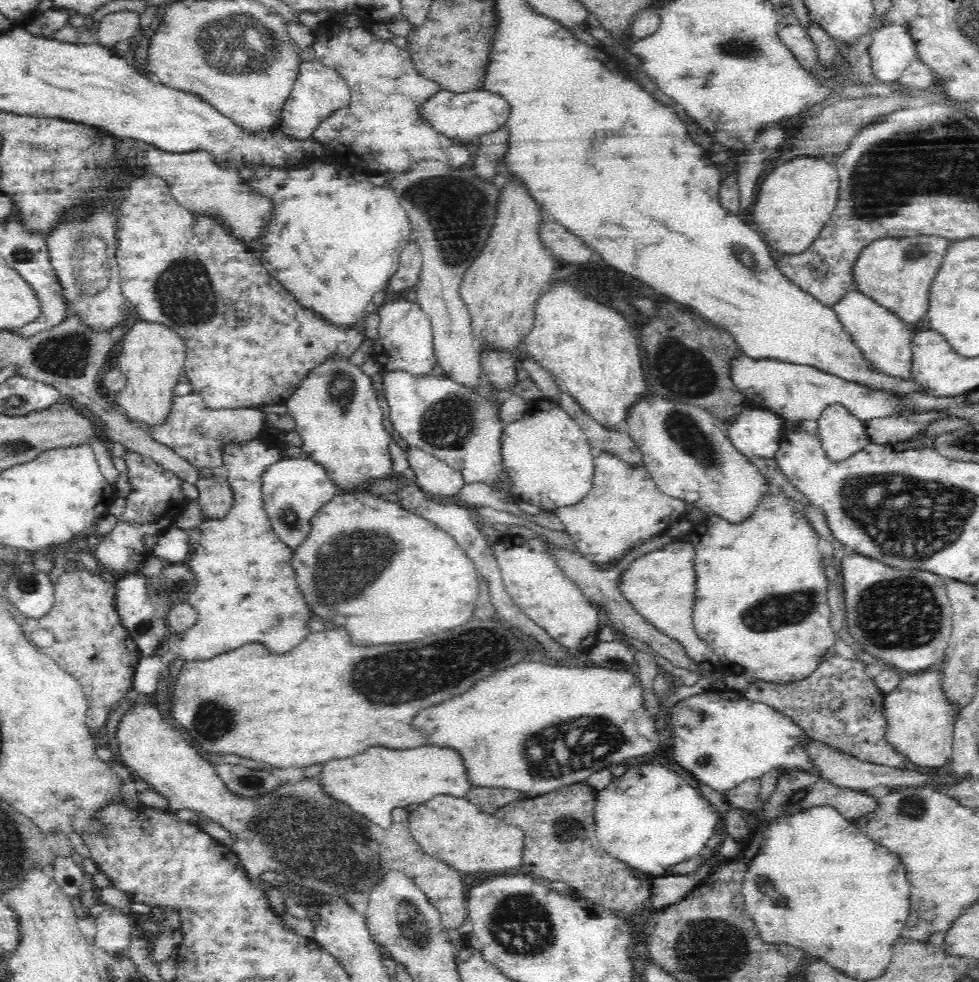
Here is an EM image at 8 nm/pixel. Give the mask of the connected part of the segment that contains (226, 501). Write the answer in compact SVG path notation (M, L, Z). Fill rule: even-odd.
M202 477L195 482L204 518L224 518L234 504L234 489L227 478Z

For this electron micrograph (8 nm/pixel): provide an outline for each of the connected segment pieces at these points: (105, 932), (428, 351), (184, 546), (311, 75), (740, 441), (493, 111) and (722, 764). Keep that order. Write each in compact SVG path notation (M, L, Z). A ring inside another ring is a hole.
M106 908L95 918L94 945L111 957L126 954L132 944L132 925L126 914L114 908Z
M404 298L384 303L376 309L379 314L378 338L374 343L373 360L380 362L384 372L407 372L412 376L428 376L434 372L437 358L434 350L434 331L431 320L417 302Z
M174 524L168 530L158 534L158 542L149 553L173 564L186 560L186 556L192 553L191 550L190 534L186 529Z
M303 61L288 101L283 107L277 129L296 140L309 140L313 133L330 114L344 109L351 102L351 92L347 82L334 69L314 61Z
M744 405L734 421L724 426L732 444L748 456L774 458L784 436L785 418L765 406Z
M483 88L460 94L440 89L422 106L418 106L418 116L422 118L422 121L428 122L430 129L436 130L441 136L474 145L480 136L506 126L510 118L510 106L500 95Z
M727 688L709 689L679 700L670 710L669 723L672 726L670 732L674 736L674 760L680 762L680 767L688 770L698 782L716 789L721 794L748 778L759 779L770 770L779 770L782 774L792 770L816 772L814 760L806 749L806 744L812 739L808 733L768 704L748 700L741 691Z

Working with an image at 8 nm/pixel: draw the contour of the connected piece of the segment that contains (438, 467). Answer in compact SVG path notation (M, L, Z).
M409 446L407 454L410 468L414 470L417 478L416 484L424 493L430 492L430 494L439 494L440 496L456 496L464 488L466 481L464 481L462 473L454 469L454 467L448 466L444 461L414 446Z

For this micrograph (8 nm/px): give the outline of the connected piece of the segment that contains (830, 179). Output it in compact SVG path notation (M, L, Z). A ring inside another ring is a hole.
M796 158L790 164L770 169L759 186L754 200L753 216L756 230L767 246L780 255L796 254L816 240L836 208L838 200L838 174L834 164L818 158Z

